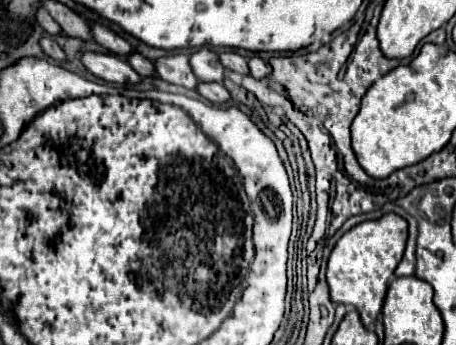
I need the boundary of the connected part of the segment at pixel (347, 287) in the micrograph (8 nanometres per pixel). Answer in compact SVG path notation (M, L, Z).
M387 213L375 221L363 221L349 229L333 247L327 263L327 285L333 303L353 305L365 327L373 325L381 313L387 283L403 257L407 241L407 221L397 213Z

